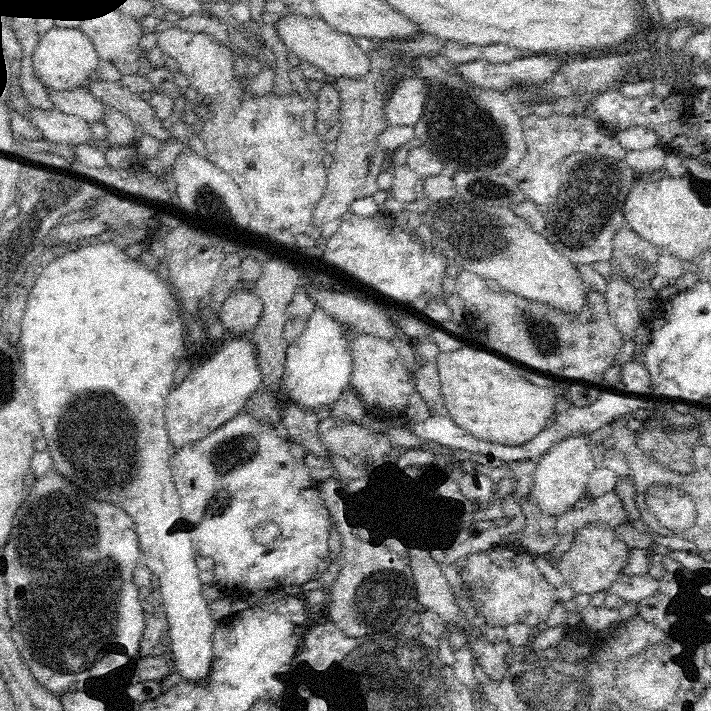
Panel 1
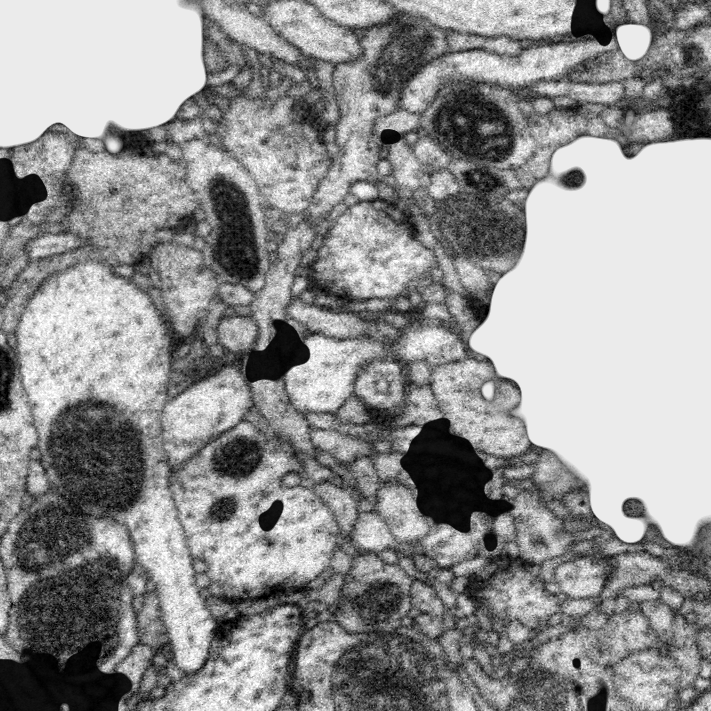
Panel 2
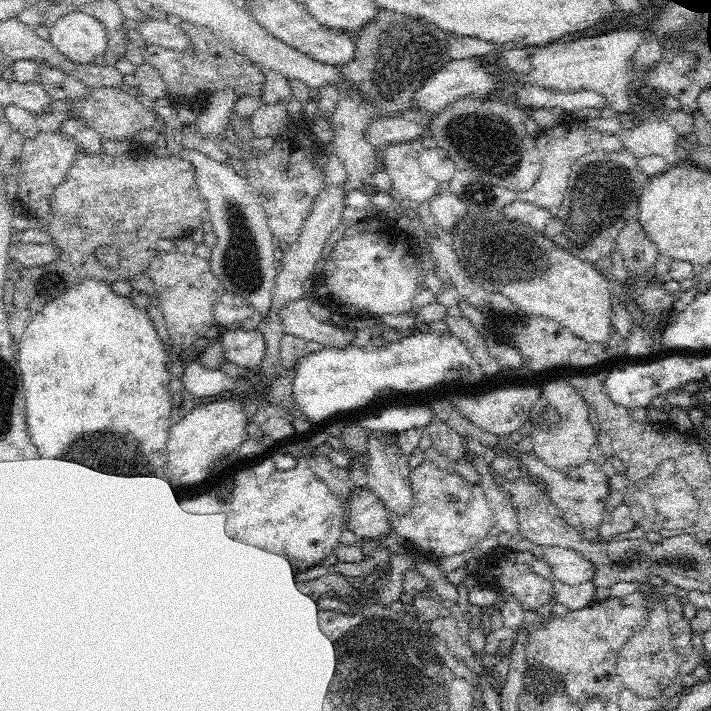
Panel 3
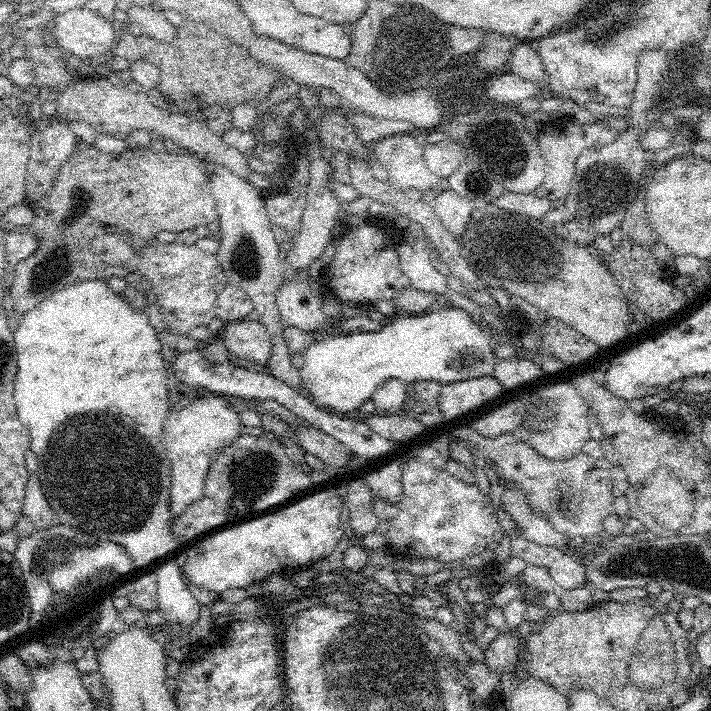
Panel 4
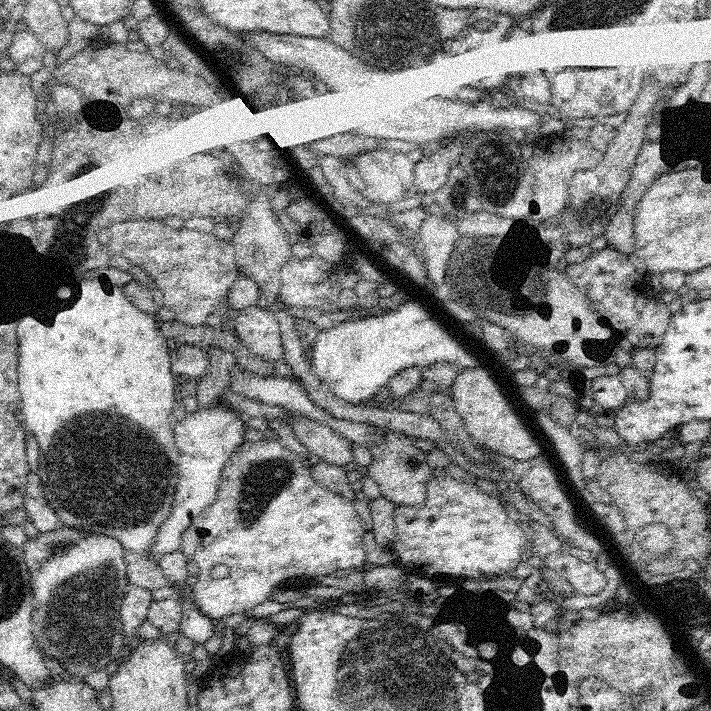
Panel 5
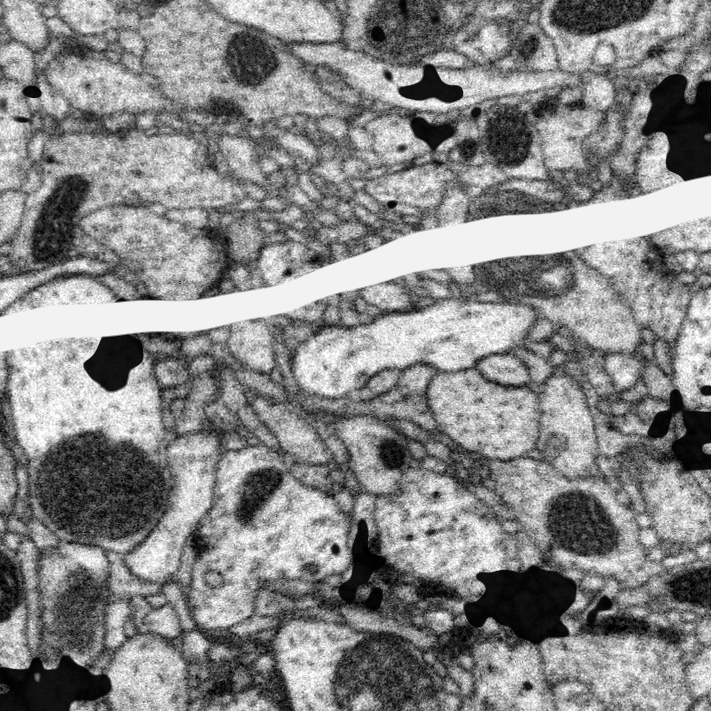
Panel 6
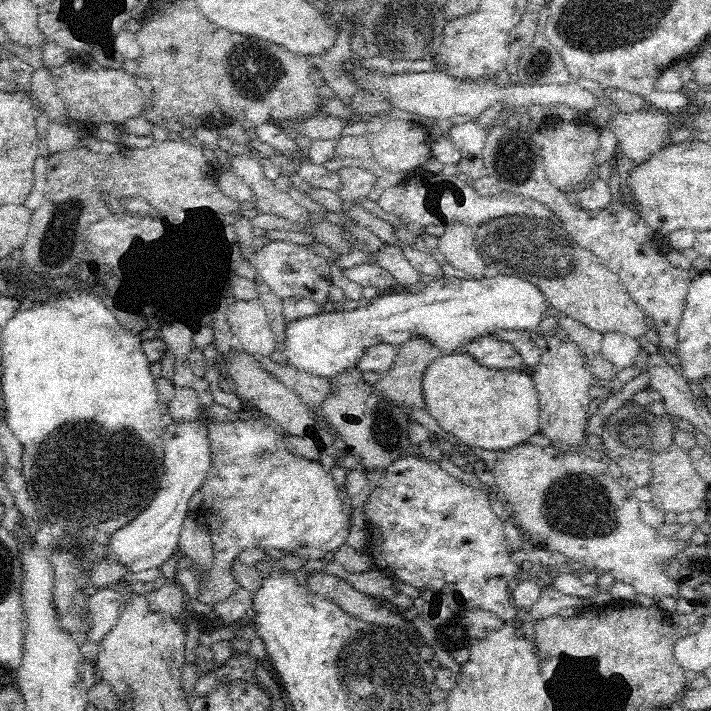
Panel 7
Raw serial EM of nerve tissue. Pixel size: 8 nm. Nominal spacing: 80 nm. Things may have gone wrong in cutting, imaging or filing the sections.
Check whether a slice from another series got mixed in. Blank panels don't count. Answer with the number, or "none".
none

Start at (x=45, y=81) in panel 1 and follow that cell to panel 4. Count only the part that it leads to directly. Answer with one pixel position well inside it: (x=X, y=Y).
(x=79, y=32)

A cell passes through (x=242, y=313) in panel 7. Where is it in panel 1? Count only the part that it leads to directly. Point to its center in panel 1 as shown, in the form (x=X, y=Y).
(x=242, y=311)

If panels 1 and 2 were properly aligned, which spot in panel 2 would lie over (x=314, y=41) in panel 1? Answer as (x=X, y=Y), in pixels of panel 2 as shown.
(x=316, y=34)

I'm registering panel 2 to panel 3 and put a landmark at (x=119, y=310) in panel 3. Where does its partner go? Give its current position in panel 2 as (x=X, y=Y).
(x=115, y=294)

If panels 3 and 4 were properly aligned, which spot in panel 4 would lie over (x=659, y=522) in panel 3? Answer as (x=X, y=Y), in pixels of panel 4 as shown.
(x=657, y=524)

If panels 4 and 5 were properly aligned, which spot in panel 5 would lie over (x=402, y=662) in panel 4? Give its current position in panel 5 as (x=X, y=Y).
(x=419, y=666)

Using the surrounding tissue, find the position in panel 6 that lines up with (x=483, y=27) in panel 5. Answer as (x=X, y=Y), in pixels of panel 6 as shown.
(x=489, y=26)

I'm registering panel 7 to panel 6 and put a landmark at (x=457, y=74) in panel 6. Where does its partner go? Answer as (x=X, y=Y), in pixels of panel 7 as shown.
(x=459, y=82)

